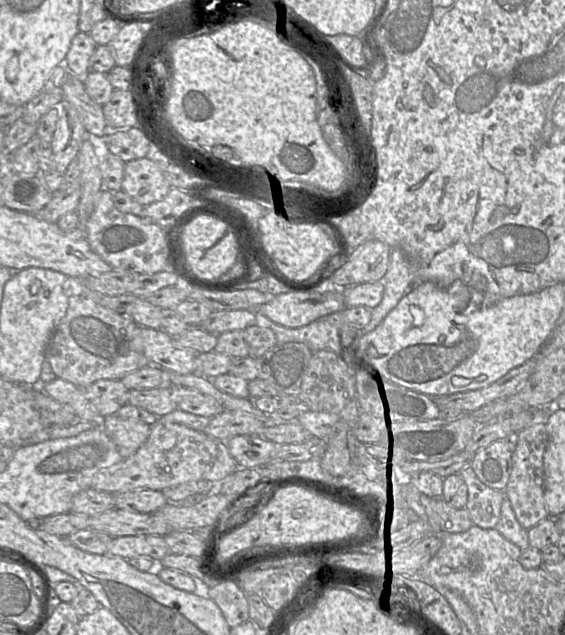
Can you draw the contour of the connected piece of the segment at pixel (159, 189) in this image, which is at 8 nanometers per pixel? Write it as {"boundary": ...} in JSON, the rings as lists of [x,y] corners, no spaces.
{"boundary":[[[151,156],[125,163],[122,190],[142,206],[162,200],[171,188]]]}

